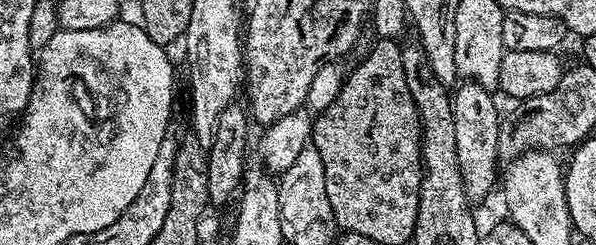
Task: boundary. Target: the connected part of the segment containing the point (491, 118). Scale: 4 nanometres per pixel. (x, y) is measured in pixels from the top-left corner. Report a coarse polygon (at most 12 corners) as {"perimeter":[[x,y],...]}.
{"perimeter":[[473,81],[452,91],[456,161],[471,201],[500,179],[494,97]]}

